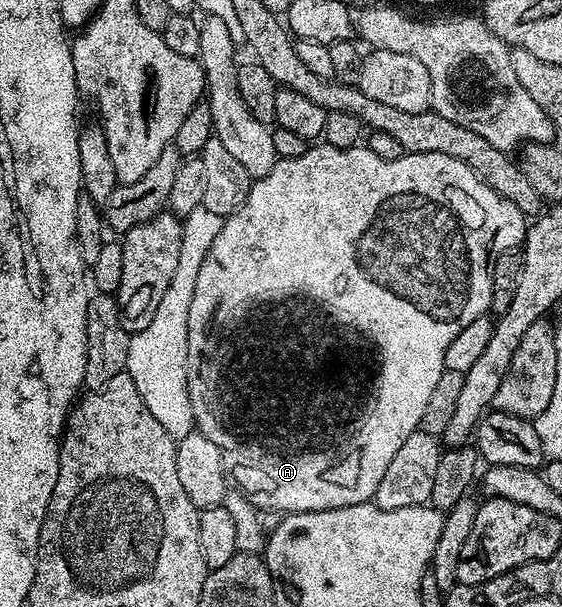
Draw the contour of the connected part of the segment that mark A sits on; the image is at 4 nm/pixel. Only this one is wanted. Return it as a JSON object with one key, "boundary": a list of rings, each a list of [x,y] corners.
{"boundary":[[[313,145],[299,157],[278,159],[277,164],[271,169],[271,173],[267,173],[261,179],[252,180],[249,196],[245,199],[245,203],[234,215],[225,219],[219,237],[215,237],[211,249],[205,254],[203,265],[199,265],[195,297],[191,299],[191,313],[187,313],[187,365],[185,368],[187,369],[187,393],[191,397],[193,422],[196,430],[201,431],[207,437],[207,441],[211,441],[221,450],[226,476],[232,482],[234,479],[238,483],[234,484],[244,494],[250,497],[262,495],[265,498],[263,500],[264,506],[282,513],[326,511],[327,509],[339,509],[347,505],[370,502],[375,489],[379,489],[379,481],[383,481],[383,473],[387,469],[387,465],[391,465],[395,453],[399,453],[399,449],[403,446],[403,441],[407,441],[407,437],[411,437],[411,433],[419,430],[423,408],[426,407],[427,400],[430,399],[431,393],[435,390],[435,384],[439,382],[439,377],[446,371],[445,354],[451,345],[451,341],[455,341],[455,337],[459,337],[459,332],[465,326],[471,325],[471,321],[475,321],[475,317],[484,315],[489,311],[491,273],[493,271],[491,260],[499,253],[520,248],[526,230],[526,216],[522,215],[519,209],[515,209],[511,205],[511,201],[498,197],[495,189],[489,188],[482,179],[475,177],[475,173],[471,173],[471,169],[467,169],[467,165],[463,165],[463,161],[449,159],[447,153],[415,153],[414,155],[402,153],[397,159],[384,159],[375,153],[371,153],[368,146],[365,145],[348,147],[347,149],[328,145]]]}

